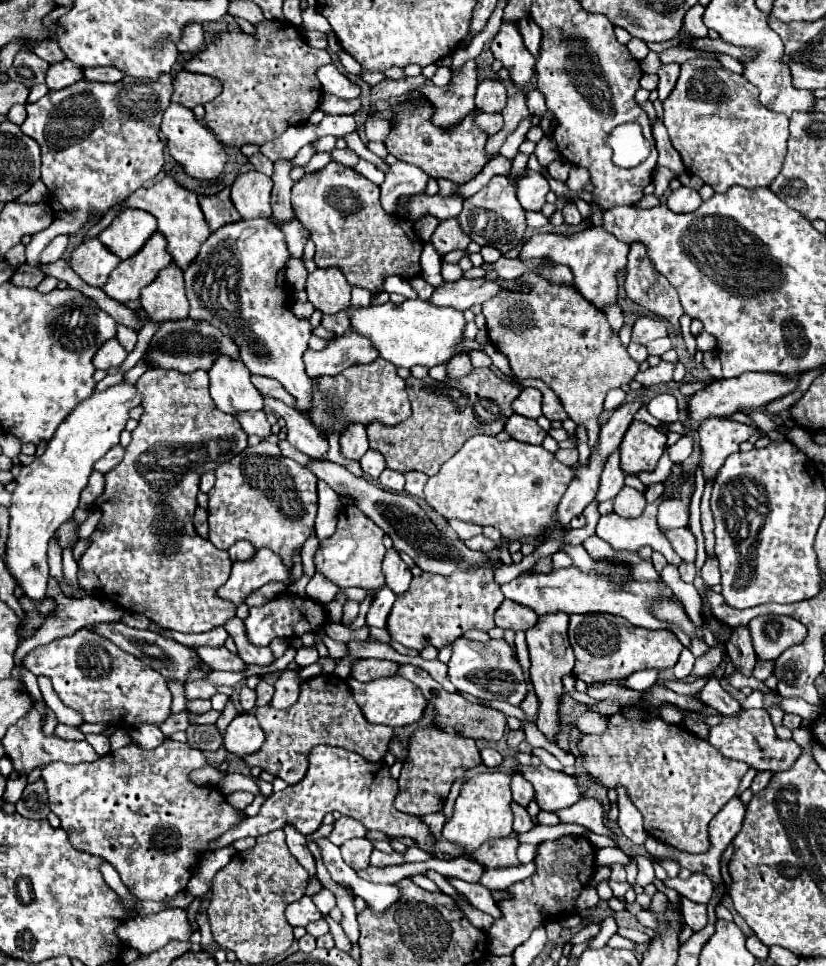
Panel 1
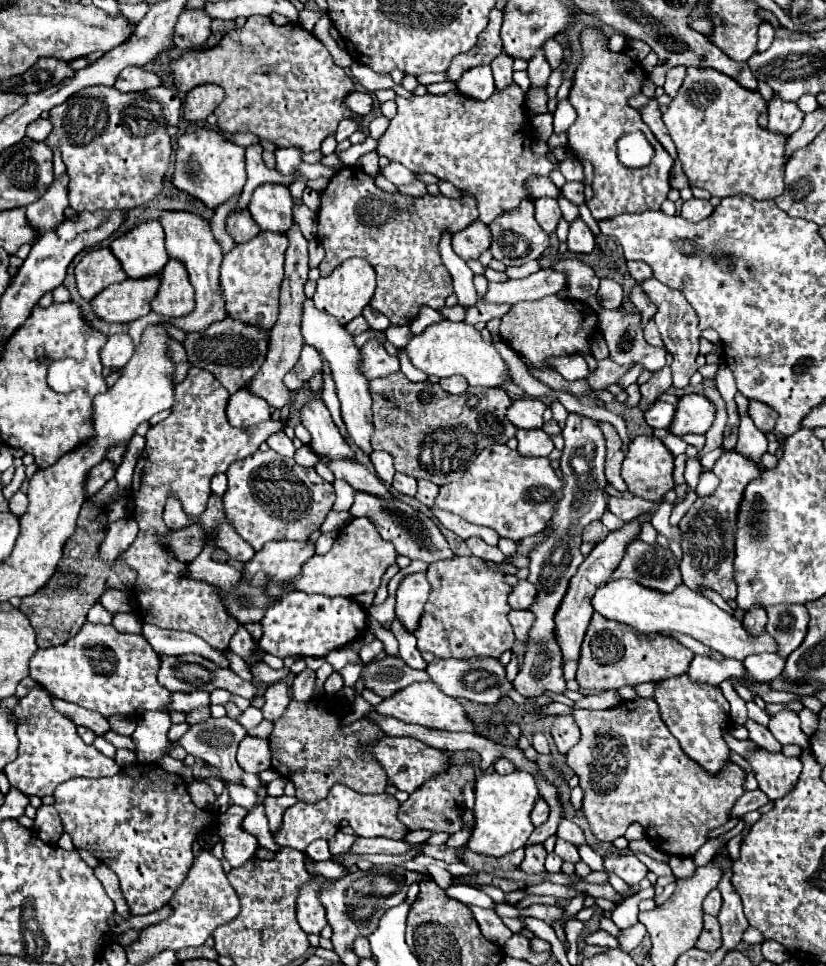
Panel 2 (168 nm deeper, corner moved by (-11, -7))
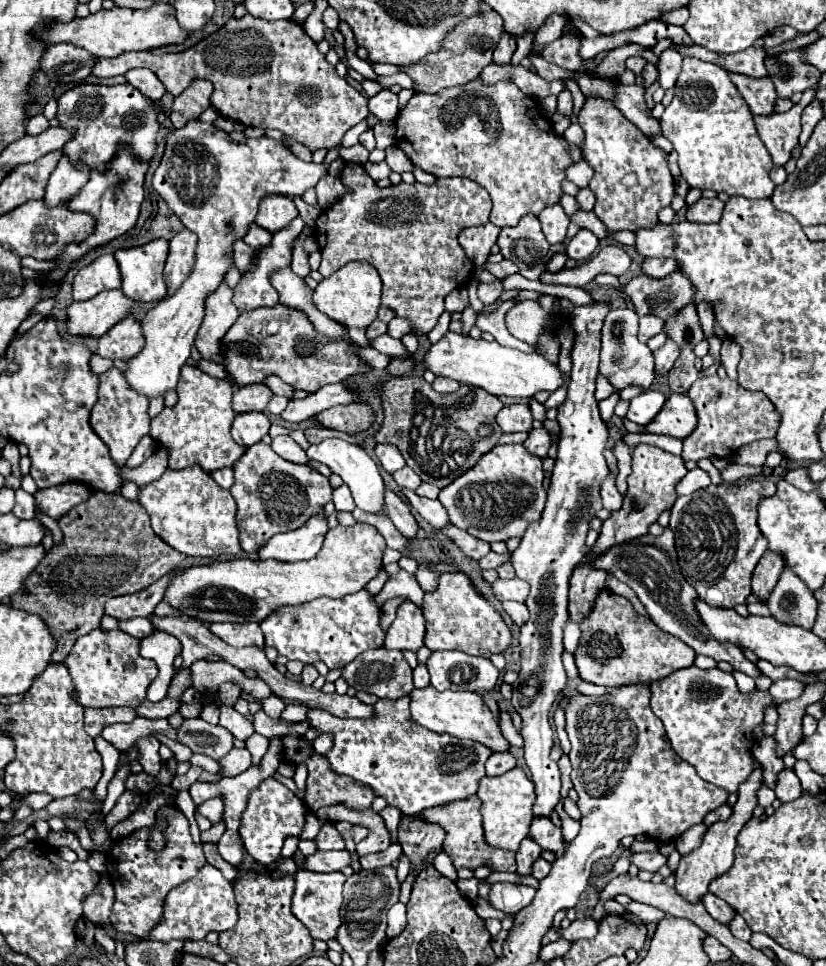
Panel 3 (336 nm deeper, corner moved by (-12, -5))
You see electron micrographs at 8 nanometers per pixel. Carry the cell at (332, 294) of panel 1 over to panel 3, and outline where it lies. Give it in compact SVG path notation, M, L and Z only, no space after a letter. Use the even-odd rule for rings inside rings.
M351 262L341 270L337 270L333 276L319 282L313 294L313 304L331 320L347 326L353 342L365 344L367 342L365 330L377 318L377 312L381 308L381 278L371 264Z

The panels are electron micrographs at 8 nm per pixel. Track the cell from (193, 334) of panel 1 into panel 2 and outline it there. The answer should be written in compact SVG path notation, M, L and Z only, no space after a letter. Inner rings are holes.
M226 318L220 322L214 322L206 332L188 332L184 342L188 346L188 362L194 368L208 370L228 392L236 392L244 384L250 384L254 374L264 362L264 356L268 352L266 334L258 332L256 328L250 328L234 318Z

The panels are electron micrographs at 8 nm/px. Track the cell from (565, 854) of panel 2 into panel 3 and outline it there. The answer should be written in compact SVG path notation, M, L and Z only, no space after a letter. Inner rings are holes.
M535 818L531 824L531 830L529 830L529 838L535 840L541 850L557 852L565 846L561 828L553 826L553 822L549 818Z

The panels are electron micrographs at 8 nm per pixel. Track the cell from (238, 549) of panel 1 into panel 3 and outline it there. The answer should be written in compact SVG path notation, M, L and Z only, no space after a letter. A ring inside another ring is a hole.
M187 466L183 470L171 470L167 468L167 472L141 486L139 488L139 496L137 496L139 504L147 510L149 518L151 518L151 528L153 532L167 542L171 548L175 548L181 554L187 556L199 556L199 558L217 558L221 554L239 554L241 546L239 546L239 530L237 530L237 522L235 522L235 500L231 496L229 490L223 490L213 478L211 474L207 474L201 466Z

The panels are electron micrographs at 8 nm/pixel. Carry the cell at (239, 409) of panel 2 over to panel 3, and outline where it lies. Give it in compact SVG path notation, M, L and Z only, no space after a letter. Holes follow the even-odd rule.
M247 412L247 414L237 414L233 422L233 440L239 446L253 446L261 442L261 438L269 432L269 418L263 412Z

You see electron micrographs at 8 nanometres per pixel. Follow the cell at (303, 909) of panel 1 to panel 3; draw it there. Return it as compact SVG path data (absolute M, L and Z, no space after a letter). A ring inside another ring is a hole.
M299 870L295 874L295 892L293 892L291 912L299 922L303 922L303 926L311 932L313 938L325 940L325 942L335 938L337 928L341 926L339 910L343 906L343 886L346 879L341 872L317 874L309 870Z

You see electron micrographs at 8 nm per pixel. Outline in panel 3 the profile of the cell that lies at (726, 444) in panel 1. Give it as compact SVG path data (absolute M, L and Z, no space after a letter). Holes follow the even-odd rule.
M773 478L745 480L737 486L707 486L689 496L679 496L673 504L671 530L675 532L681 572L709 606L733 608L737 604L747 604L753 568L767 550L767 540L759 534L757 526L757 504L759 498L771 496L775 490L777 484Z

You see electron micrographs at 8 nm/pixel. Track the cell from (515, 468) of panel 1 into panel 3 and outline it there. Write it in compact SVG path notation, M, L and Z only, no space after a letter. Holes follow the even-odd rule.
M503 444L489 450L473 468L455 478L439 494L453 526L483 542L523 536L531 522L541 518L547 494L543 490L543 460L525 450L523 444Z

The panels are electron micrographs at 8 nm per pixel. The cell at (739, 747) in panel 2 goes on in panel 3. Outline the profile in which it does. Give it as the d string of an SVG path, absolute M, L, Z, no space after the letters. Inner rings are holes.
M765 783L762 784L761 788L757 792L758 804L763 808L771 806L773 801L776 799L775 792L768 788Z

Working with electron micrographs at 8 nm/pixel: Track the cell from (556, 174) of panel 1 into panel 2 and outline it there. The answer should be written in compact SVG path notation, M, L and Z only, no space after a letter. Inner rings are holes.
M566 182L566 184L562 186L562 192L564 192L564 196L566 196L572 204L576 204L576 206L585 202L584 184L582 184L582 182Z

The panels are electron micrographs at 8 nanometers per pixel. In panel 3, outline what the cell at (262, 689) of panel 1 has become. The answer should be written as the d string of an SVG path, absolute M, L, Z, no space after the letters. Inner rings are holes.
M273 694L273 696L269 696L269 698L263 700L263 710L265 710L267 716L271 716L271 718L279 718L281 712L285 710L285 702L283 702L279 696Z

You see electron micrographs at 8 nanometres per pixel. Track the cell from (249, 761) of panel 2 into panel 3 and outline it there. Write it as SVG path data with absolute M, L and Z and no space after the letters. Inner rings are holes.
M233 748L219 760L219 766L221 766L221 776L233 778L251 766L251 754L247 748L241 748L241 750Z

